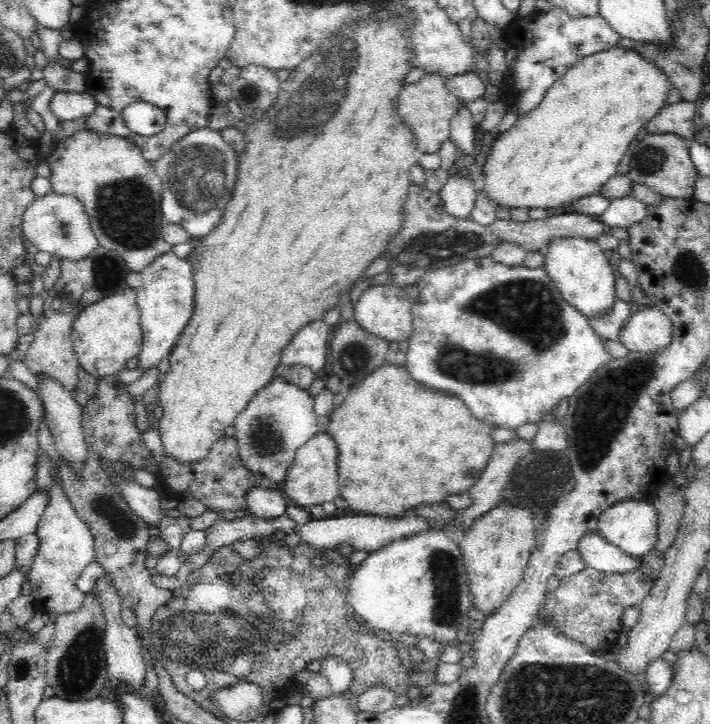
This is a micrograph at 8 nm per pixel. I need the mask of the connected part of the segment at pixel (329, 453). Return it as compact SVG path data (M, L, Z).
M316 432L295 452L293 463L284 477L284 492L288 494L291 504L305 510L338 498L337 446L327 432Z

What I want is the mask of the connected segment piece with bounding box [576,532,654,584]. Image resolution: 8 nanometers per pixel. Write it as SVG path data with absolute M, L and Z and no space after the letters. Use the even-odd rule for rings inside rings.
M598 532L582 536L577 544L577 551L586 567L605 573L625 573L636 569L646 577L646 583L653 584L653 572L647 564L639 562L642 557L628 556L617 546L604 540Z

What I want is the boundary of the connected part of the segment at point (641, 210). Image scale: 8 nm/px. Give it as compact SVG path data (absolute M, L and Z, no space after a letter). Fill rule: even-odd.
M630 195L611 199L606 210L596 217L610 227L628 228L631 224L640 222L646 216L646 213L646 204Z

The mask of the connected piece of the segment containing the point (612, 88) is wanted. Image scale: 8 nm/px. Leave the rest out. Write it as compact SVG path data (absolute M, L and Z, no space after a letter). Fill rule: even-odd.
M620 46L616 48L610 48L606 52L596 52L592 56L586 56L585 59L580 60L574 64L566 74L552 84L552 86L546 91L542 102L538 104L534 110L524 114L522 118L518 118L515 125L507 130L505 133L500 133L494 139L491 149L489 150L489 155L487 157L486 164L483 166L483 175L485 178L485 183L483 184L483 189L492 205L505 206L510 210L511 208L558 208L558 206L564 206L568 202L573 203L576 199L591 195L597 190L614 174L617 172L618 164L626 152L627 148L630 146L630 142L636 139L636 135L640 132L640 128L645 126L658 112L662 110L668 103L665 102L666 96L673 91L669 90L670 81L666 77L666 73L658 69L658 65L654 65L652 61L644 59L642 56L638 55L638 52L632 50L624 50Z

